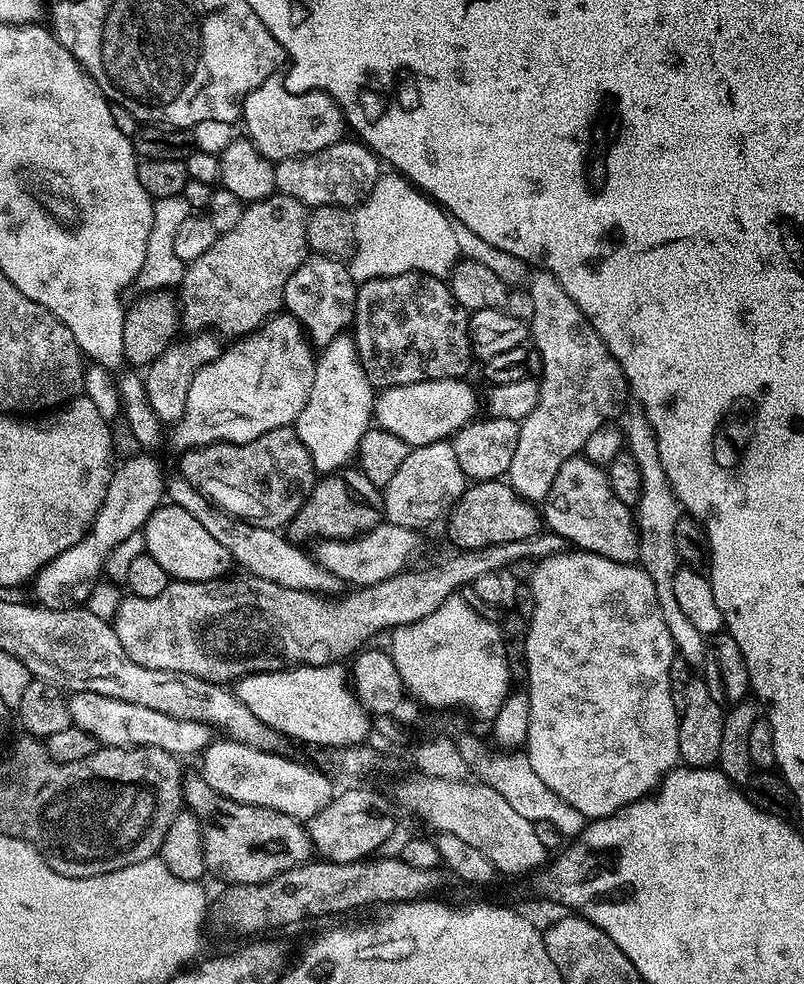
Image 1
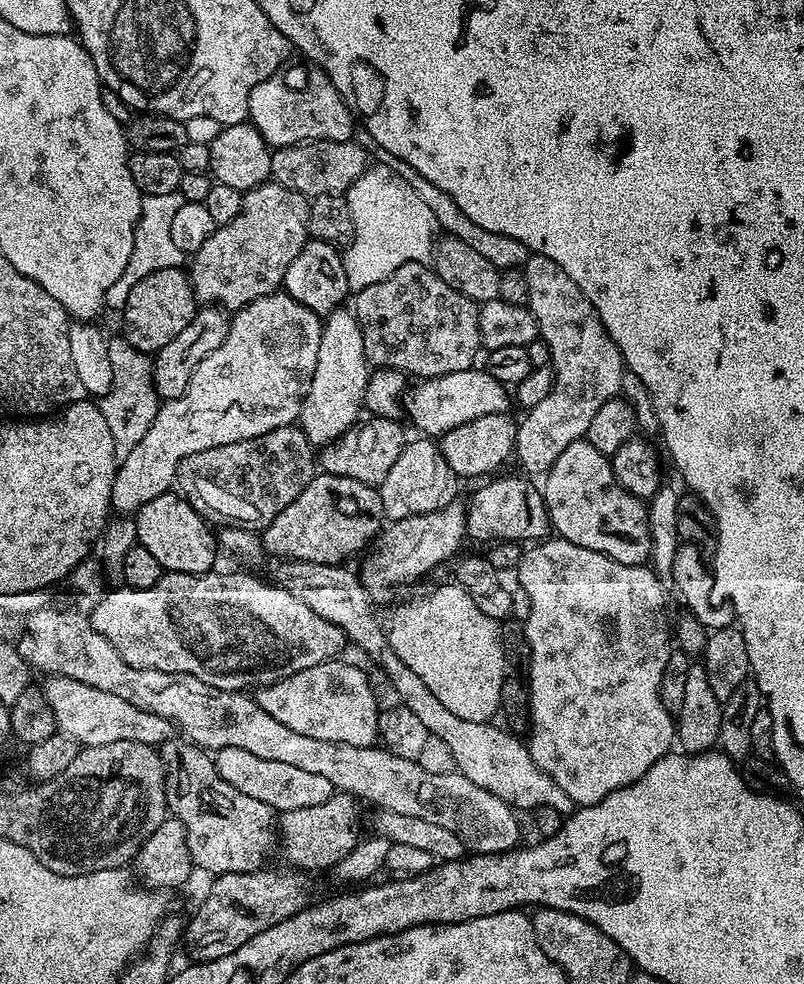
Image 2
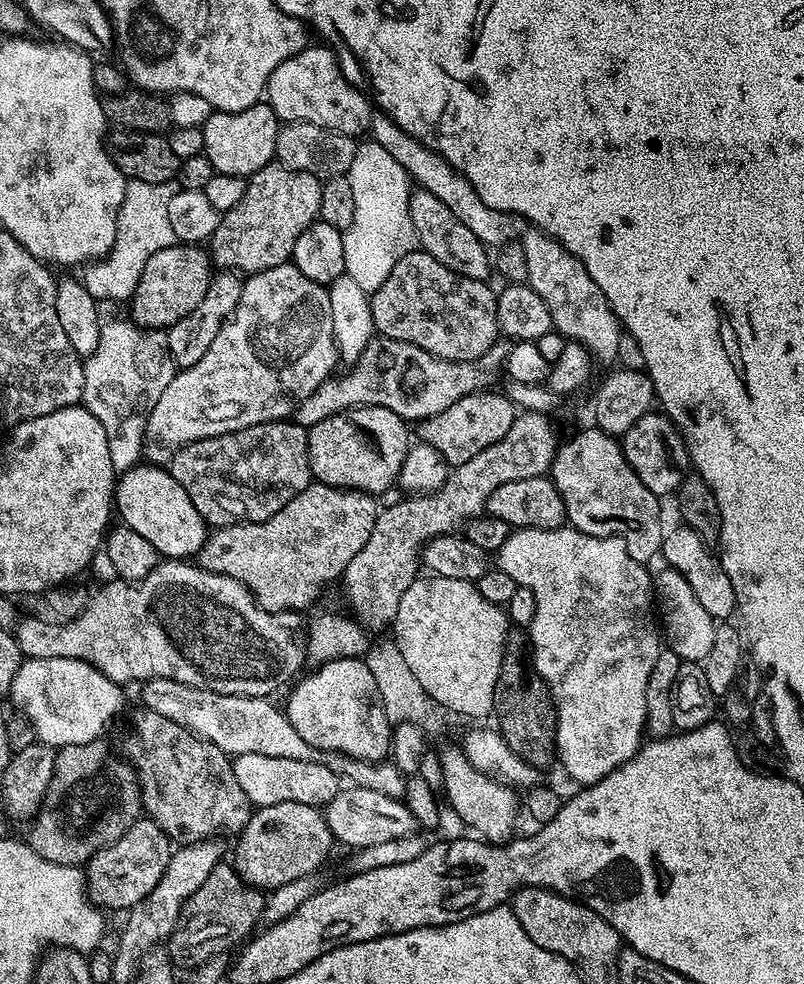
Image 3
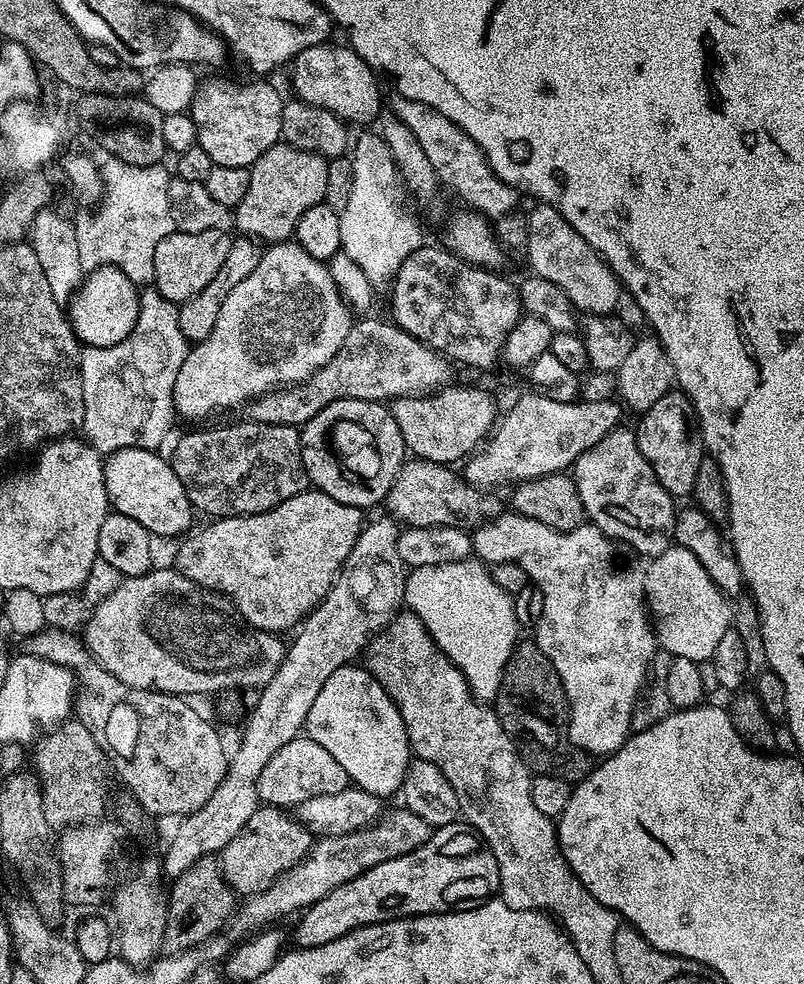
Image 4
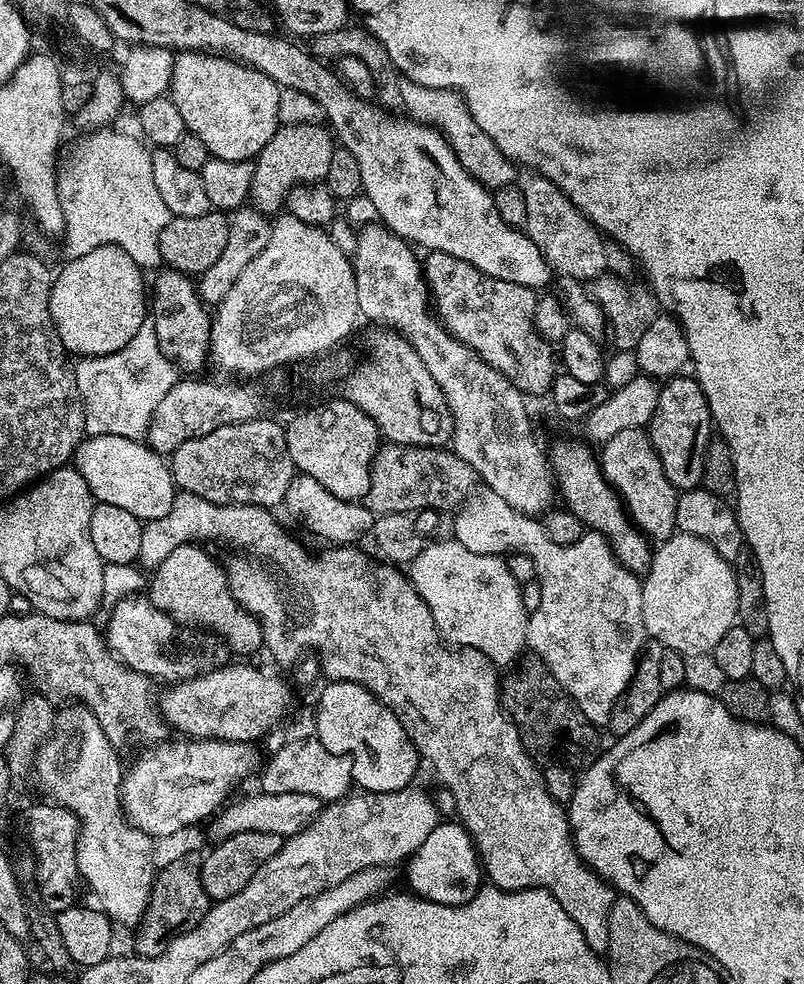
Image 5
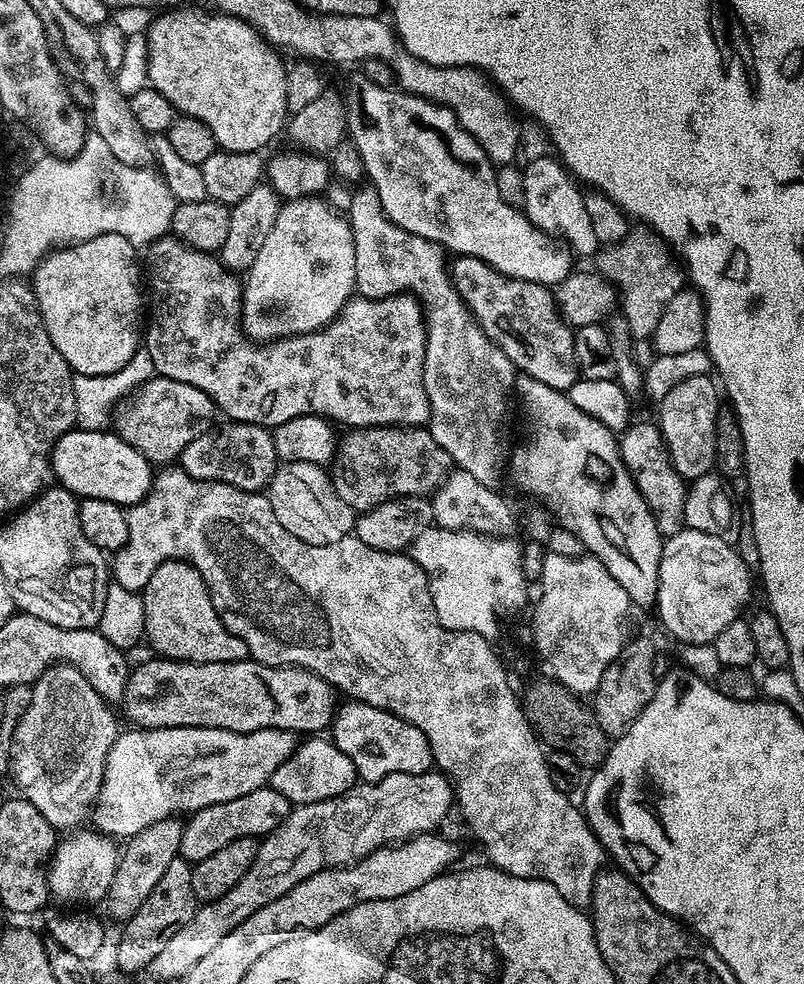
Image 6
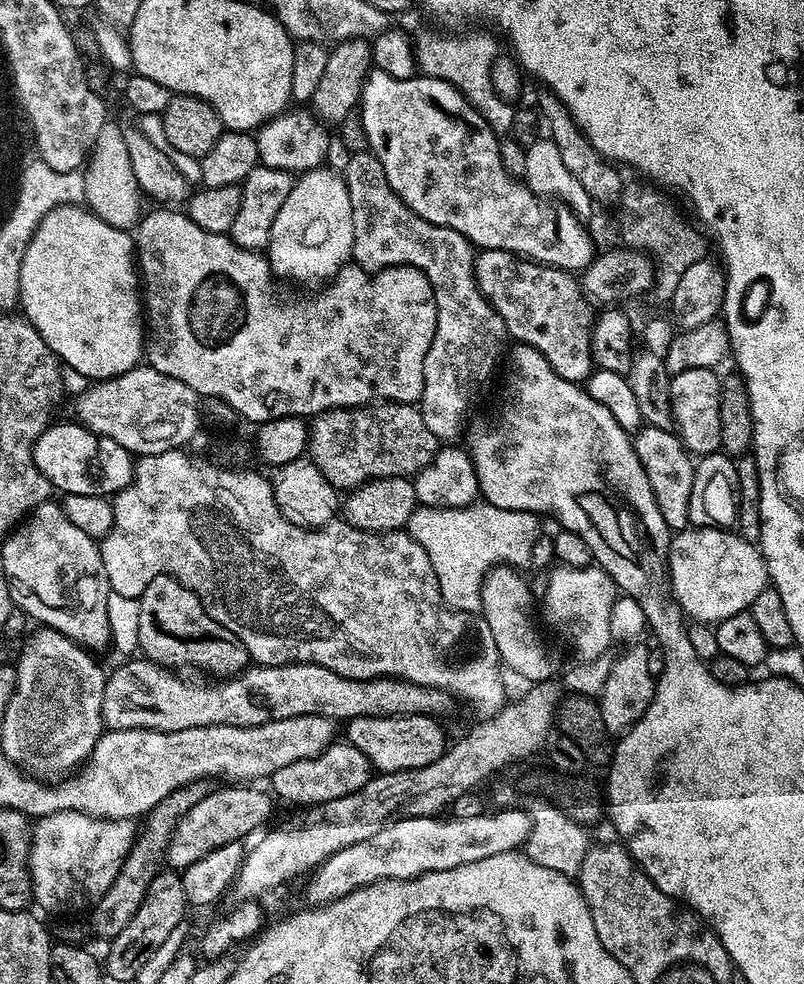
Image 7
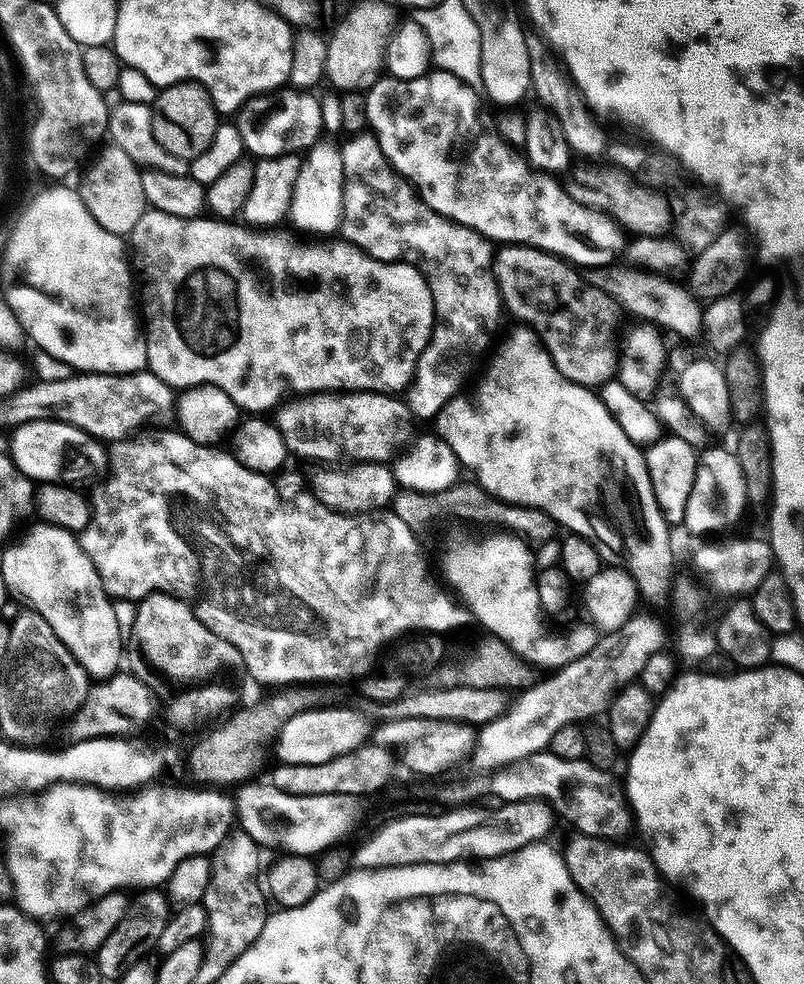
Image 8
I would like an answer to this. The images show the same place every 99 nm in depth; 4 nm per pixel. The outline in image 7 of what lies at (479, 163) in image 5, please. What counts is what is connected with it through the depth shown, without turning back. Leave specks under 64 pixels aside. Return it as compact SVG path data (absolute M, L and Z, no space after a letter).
M430 32L420 41L415 41L414 49L415 67L423 75L454 85L468 100L470 107L491 126L493 132L511 133L508 131L516 120L516 112L512 109L515 107L497 95L492 82L492 63L498 55L494 41L486 36L464 36L461 40L455 40L452 36L435 36Z

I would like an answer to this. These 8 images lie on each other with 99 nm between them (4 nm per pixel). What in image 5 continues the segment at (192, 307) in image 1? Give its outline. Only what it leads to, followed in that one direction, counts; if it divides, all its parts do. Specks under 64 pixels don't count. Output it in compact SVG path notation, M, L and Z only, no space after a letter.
M320 122L298 126L286 124L277 128L270 142L266 142L266 146L262 146L254 158L254 182L250 186L251 207L265 214L279 213L296 188L323 182L330 171L330 158L334 158L337 146L331 131Z

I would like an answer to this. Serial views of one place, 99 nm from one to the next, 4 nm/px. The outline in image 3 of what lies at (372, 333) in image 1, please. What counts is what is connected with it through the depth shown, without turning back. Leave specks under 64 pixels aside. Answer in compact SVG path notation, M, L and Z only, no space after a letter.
M423 250L398 259L389 277L371 293L372 317L376 332L386 338L422 346L444 360L473 360L501 335L496 313L496 292L491 283L466 278L438 262Z

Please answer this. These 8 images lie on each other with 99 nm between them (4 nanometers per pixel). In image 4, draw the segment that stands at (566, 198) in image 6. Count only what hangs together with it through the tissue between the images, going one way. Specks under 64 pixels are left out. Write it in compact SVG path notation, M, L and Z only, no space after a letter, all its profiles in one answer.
M537 203L536 208L528 208L529 242L526 249L528 264L533 273L546 282L554 282L570 298L573 308L580 314L606 316L616 311L618 294L622 291L620 280L610 270L610 266L592 249L590 242L558 214L549 204Z

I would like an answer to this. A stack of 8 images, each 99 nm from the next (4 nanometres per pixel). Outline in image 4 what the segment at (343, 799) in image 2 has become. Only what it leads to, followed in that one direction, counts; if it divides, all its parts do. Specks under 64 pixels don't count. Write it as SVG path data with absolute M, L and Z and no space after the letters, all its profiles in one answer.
M257 807L256 812L250 814L250 822L246 822L246 826L242 826L242 830L238 830L238 834L234 834L234 838L230 838L218 853L222 878L237 897L253 896L266 890L266 886L274 883L283 872L307 858L313 843L312 833L300 824L295 815L283 808Z

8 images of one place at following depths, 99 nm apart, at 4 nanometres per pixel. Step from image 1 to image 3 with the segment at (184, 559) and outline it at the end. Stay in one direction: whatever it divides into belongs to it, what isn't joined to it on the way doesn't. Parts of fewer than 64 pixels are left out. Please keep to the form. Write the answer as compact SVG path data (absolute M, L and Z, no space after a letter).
M140 462L135 467L119 473L114 493L114 508L118 516L124 519L121 520L123 527L142 534L142 538L146 538L146 542L150 542L150 546L154 546L154 550L164 558L195 557L210 535L209 529L204 529L206 527L205 518L194 506L190 494L186 494L186 490L178 486L171 471L164 466Z

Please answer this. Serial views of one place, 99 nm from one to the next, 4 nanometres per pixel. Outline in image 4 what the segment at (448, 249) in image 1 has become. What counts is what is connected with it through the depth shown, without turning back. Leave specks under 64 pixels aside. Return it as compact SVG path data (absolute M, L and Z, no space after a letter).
M375 131L361 132L364 133L357 140L355 137L350 148L354 182L350 186L348 203L339 211L339 240L341 251L362 267L374 286L380 286L395 275L405 258L420 248L424 240L419 226L396 196L398 175L390 146Z

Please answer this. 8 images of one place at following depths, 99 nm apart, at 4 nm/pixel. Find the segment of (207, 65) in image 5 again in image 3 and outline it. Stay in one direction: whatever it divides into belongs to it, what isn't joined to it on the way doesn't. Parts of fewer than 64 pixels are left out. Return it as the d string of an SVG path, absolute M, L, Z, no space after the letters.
M261 102L250 106L246 110L237 112L213 111L212 117L203 124L204 150L203 155L212 164L213 173L234 174L245 178L252 176L258 170L262 170L268 164L273 163L276 155L276 135L280 129L281 121L276 119L274 110L266 103Z

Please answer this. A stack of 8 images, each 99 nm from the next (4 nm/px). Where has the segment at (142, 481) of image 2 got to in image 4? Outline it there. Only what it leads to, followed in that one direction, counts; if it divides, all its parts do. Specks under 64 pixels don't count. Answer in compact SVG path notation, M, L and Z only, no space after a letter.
M281 242L265 247L261 251L258 266L254 266L253 272L244 281L238 282L238 286L234 286L234 290L230 290L226 302L222 302L222 310L218 313L217 320L214 321L214 330L210 330L210 334L205 340L197 340L189 347L186 360L182 363L178 378L174 381L173 406L175 415L177 417L185 416L188 420L204 420L207 416L222 411L223 408L236 408L239 404L244 406L266 392L275 392L277 388L286 388L289 384L300 384L304 380L308 380L319 368L326 366L326 362L330 362L330 358L334 358L334 354L338 354L342 342L346 342L346 334L350 334L353 323L353 313L344 303L342 294L338 290L325 261L310 258L310 254L306 254L306 250L302 250L302 246L295 242Z

